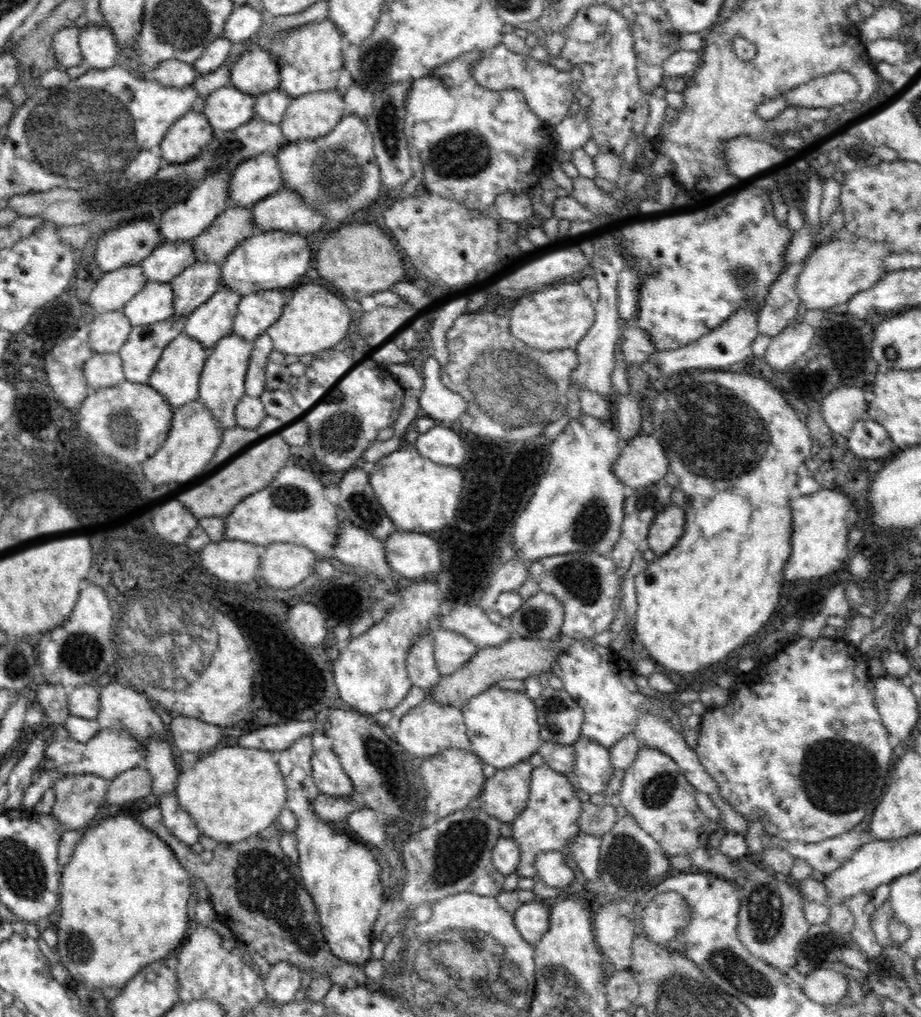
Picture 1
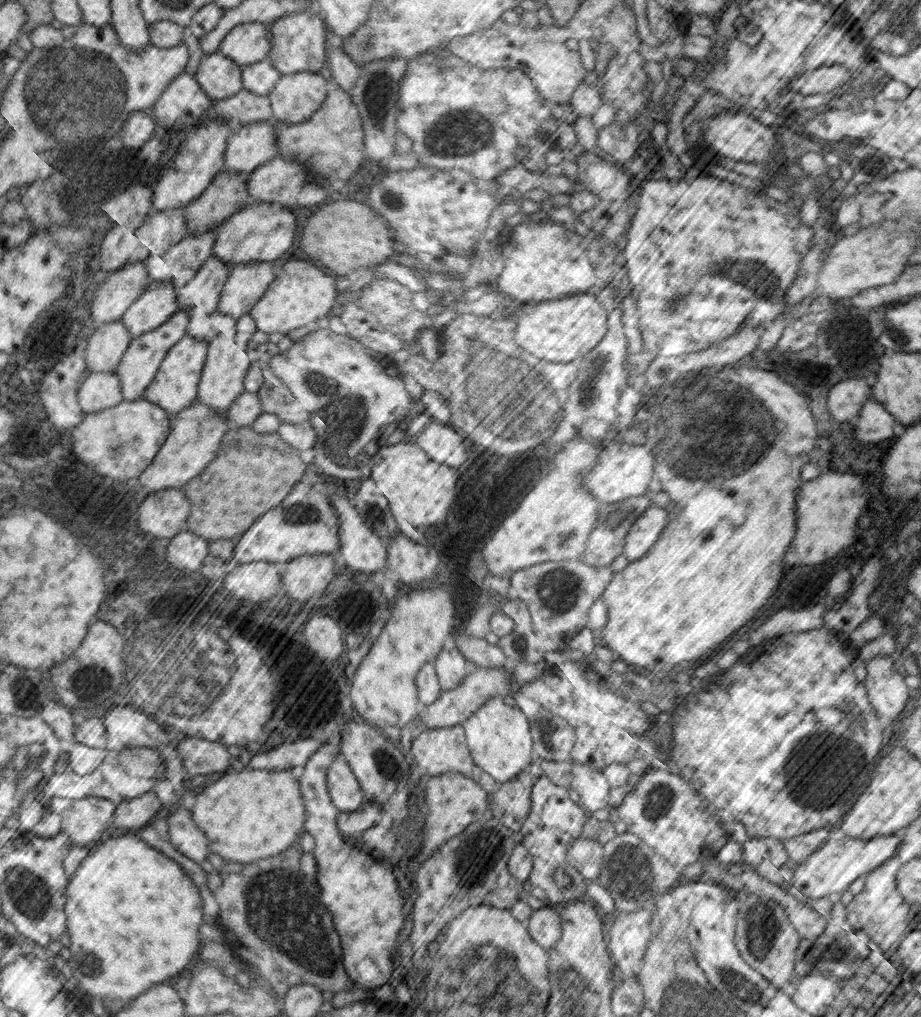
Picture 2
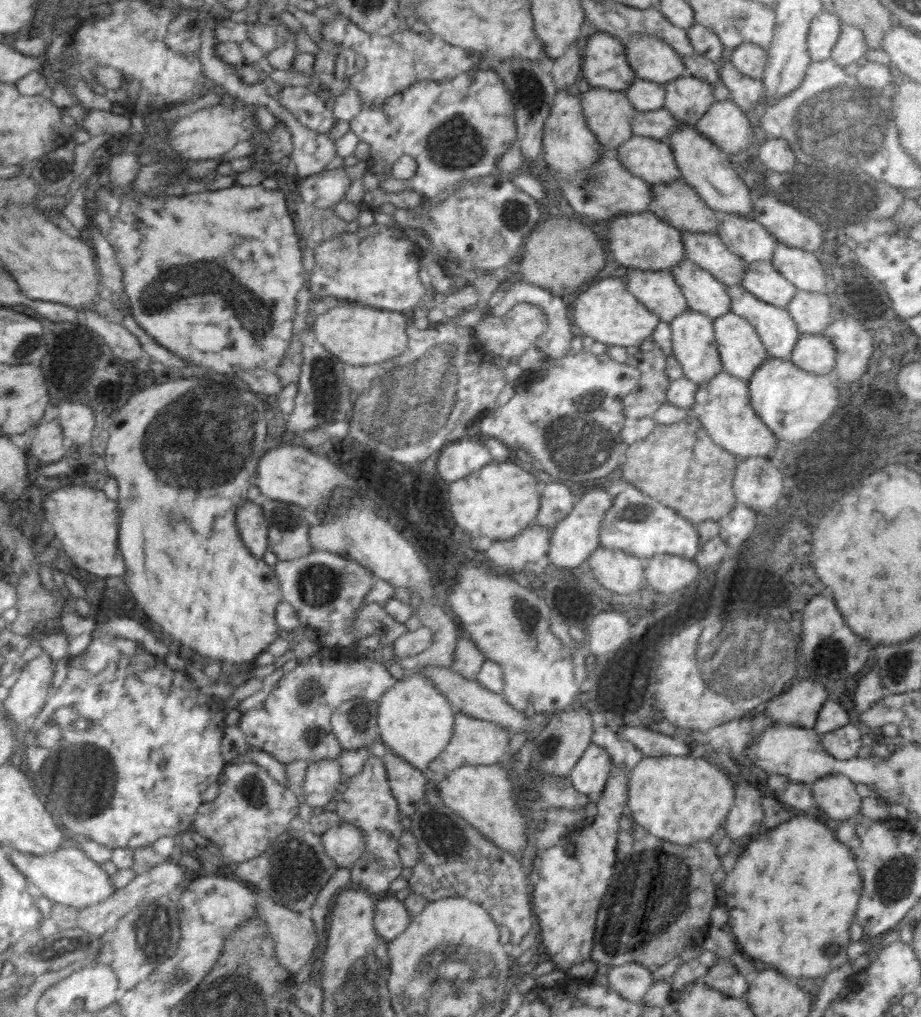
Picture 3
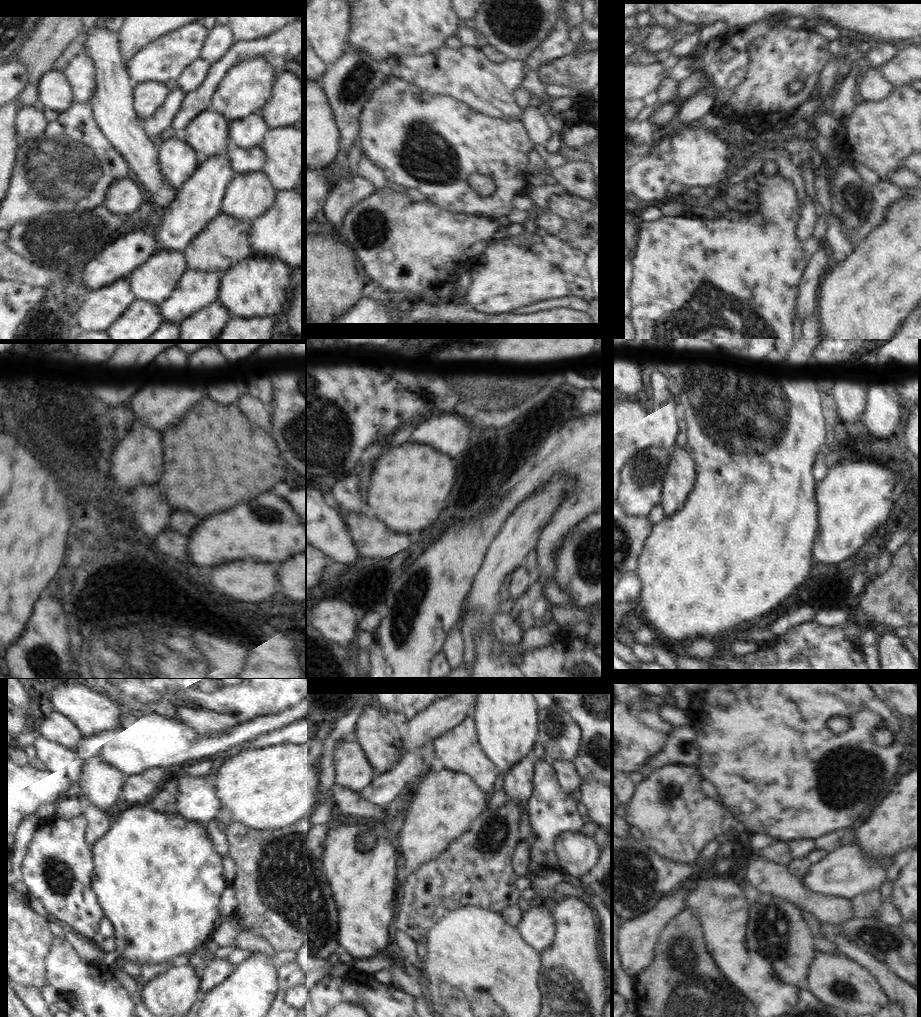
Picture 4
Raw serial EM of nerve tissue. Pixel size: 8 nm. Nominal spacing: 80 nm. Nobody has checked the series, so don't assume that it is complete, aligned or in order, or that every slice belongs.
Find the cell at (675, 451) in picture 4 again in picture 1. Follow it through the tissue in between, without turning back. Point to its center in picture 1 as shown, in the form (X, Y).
(665, 530)

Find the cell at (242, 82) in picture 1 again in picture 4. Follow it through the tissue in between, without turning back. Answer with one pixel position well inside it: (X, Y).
(247, 87)

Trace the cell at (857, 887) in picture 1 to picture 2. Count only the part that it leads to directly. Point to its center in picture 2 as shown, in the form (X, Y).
(832, 867)

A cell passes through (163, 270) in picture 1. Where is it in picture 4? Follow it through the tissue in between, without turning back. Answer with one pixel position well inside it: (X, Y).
(154, 282)

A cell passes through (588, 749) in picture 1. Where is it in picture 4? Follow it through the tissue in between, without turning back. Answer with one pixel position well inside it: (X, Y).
(597, 797)

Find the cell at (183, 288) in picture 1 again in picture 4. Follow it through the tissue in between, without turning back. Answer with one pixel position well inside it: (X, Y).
(195, 290)

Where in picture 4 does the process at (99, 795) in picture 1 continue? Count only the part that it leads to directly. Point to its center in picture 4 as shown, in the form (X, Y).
(100, 784)

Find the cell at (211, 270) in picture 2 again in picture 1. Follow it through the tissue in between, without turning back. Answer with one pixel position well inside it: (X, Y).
(215, 320)

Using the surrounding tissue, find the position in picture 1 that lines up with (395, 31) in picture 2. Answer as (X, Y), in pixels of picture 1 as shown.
(406, 47)

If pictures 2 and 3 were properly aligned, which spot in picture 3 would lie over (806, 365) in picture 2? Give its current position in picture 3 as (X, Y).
(117, 382)

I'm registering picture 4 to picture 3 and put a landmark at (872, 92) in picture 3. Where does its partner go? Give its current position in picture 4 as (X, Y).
(28, 136)

